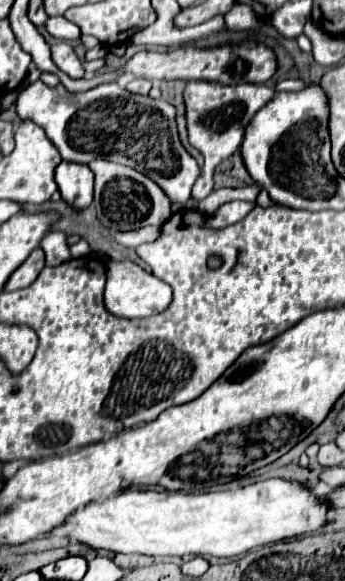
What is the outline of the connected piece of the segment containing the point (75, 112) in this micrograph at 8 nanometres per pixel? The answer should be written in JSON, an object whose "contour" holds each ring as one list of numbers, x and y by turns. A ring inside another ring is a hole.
{"contour":[[38,80,20,92,20,96,16,100,16,114,20,116,20,120,32,120,34,124,42,126,46,130,48,138,52,140,52,144,58,148,62,160,88,164,88,162,100,158,100,160,110,160,110,162,116,162,122,166,130,166,142,174,146,174,148,178,152,178,168,194,168,198,172,202,186,204,186,200,190,198,192,186,200,176,200,168,198,168,196,160,184,150,184,146,178,140,174,106,168,104,166,100,152,100,148,96,130,94,128,90,120,88,116,82,106,82,92,90,86,90,80,94,70,94,62,84,50,88,42,80]]}

